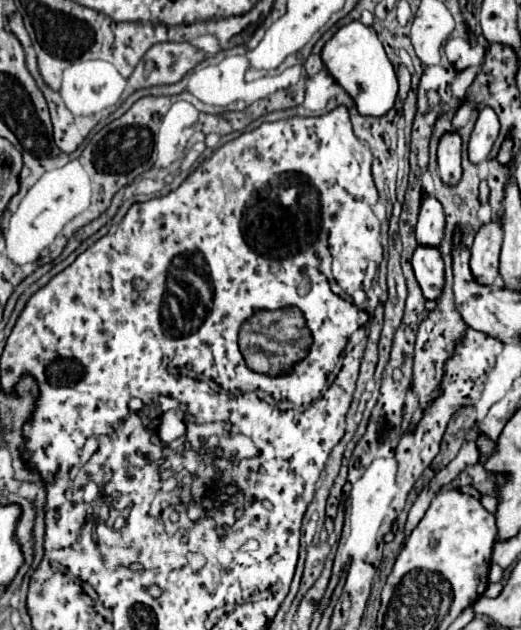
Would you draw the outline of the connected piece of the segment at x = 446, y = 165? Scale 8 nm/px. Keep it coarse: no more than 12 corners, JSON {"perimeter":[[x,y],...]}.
{"perimeter":[[445,134],[437,150],[447,186],[461,180],[461,138]]}

